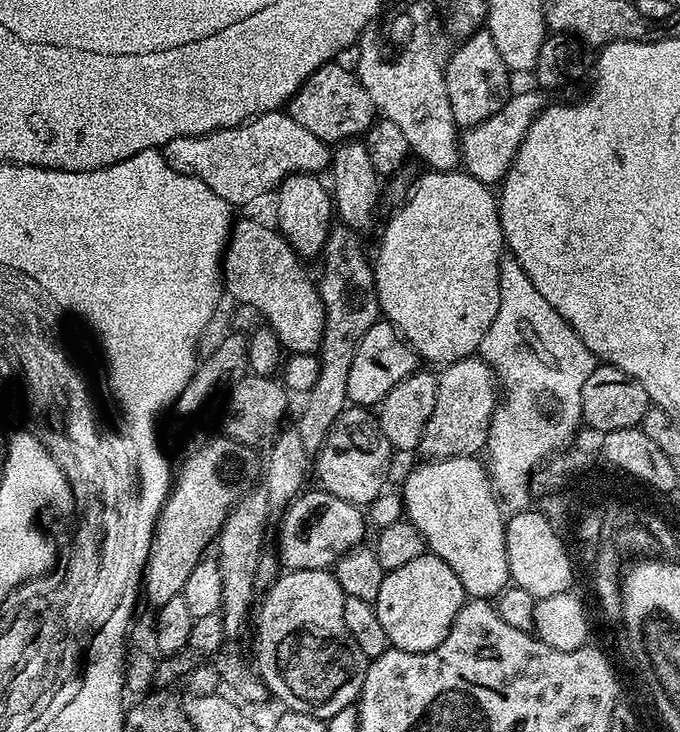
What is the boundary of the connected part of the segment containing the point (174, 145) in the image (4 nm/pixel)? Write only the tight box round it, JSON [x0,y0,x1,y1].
[162,111,330,206]

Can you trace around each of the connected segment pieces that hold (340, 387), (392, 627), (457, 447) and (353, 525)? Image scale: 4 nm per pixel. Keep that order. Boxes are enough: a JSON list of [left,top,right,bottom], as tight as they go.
[[295,222,382,454],[374,554,466,652],[417,357,498,460],[275,490,366,572]]

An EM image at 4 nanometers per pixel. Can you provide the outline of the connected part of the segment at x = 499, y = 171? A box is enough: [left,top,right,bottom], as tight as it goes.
[460,92,546,186]

